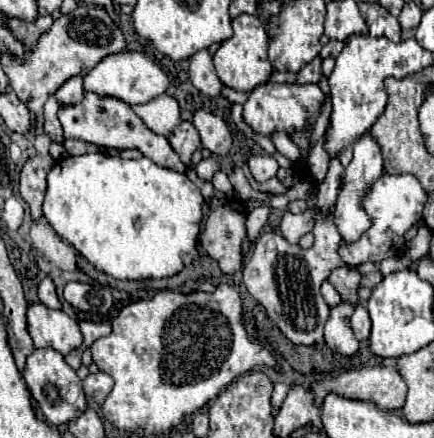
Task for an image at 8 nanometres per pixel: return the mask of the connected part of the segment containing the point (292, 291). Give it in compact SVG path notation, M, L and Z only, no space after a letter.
M320 219L316 223L316 241L312 249L300 249L298 245L290 245L278 233L264 233L256 239L254 253L244 265L244 285L248 293L266 309L270 321L292 343L298 345L314 345L322 341L322 331L330 315L330 307L320 295L320 285L326 279L326 273L330 273L330 269L342 265L336 253L340 233L334 221Z

